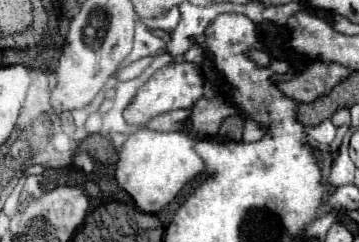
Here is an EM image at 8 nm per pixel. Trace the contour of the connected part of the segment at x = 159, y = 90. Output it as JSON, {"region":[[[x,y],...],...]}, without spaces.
{"region":[[[181,62],[181,64],[169,64],[161,70],[157,70],[135,94],[135,98],[131,100],[131,104],[125,108],[123,116],[127,124],[135,124],[135,126],[145,126],[151,118],[163,114],[163,112],[171,112],[171,110],[179,110],[179,108],[191,108],[193,102],[197,98],[203,96],[203,78],[199,72],[199,66],[189,64],[189,62]]]}

